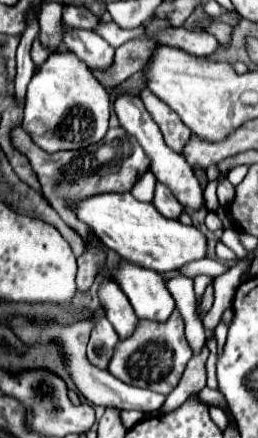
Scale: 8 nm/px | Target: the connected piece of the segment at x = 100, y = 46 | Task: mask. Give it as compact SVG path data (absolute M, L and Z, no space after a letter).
M71 29L65 33L63 43L75 51L75 55L85 61L89 65L89 69L93 71L109 71L113 57L115 57L115 49L97 33L93 31L85 31L85 29Z

